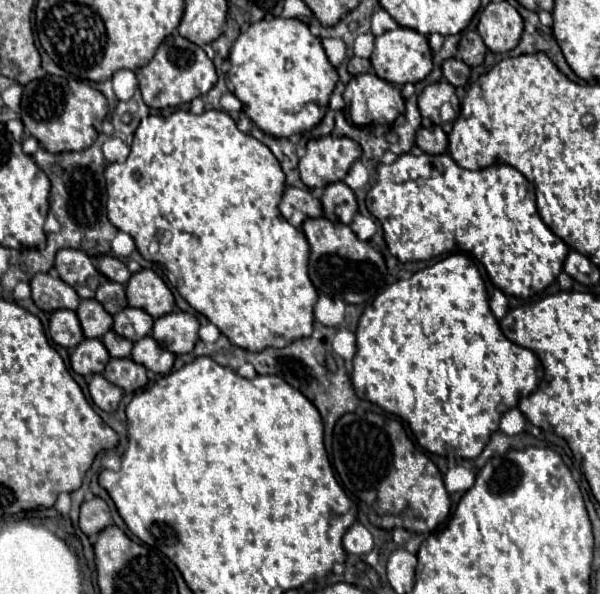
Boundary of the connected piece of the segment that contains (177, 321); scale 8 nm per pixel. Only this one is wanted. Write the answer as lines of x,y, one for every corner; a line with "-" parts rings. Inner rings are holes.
173,311
155,319
153,339
157,339
159,345
167,347
167,351
181,355
193,351
199,339
197,331
199,331
199,321
193,315
183,311

